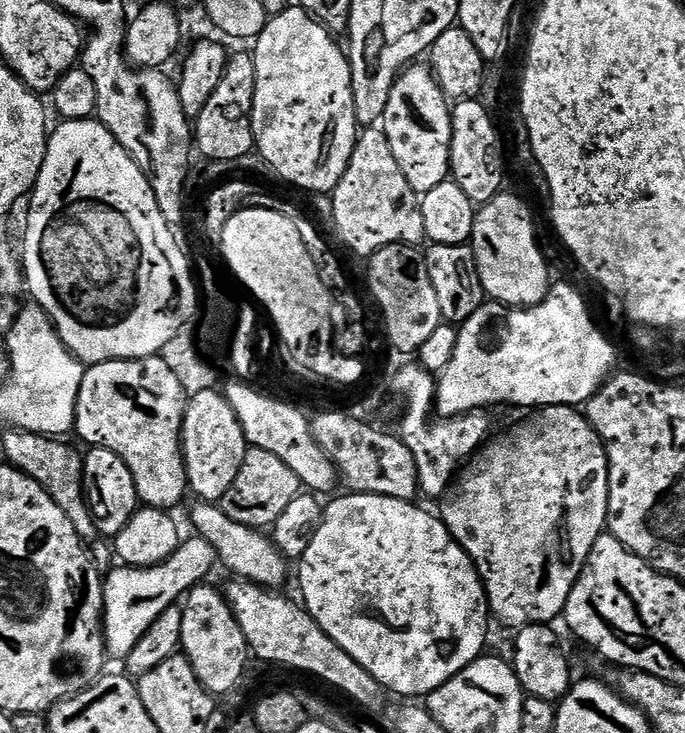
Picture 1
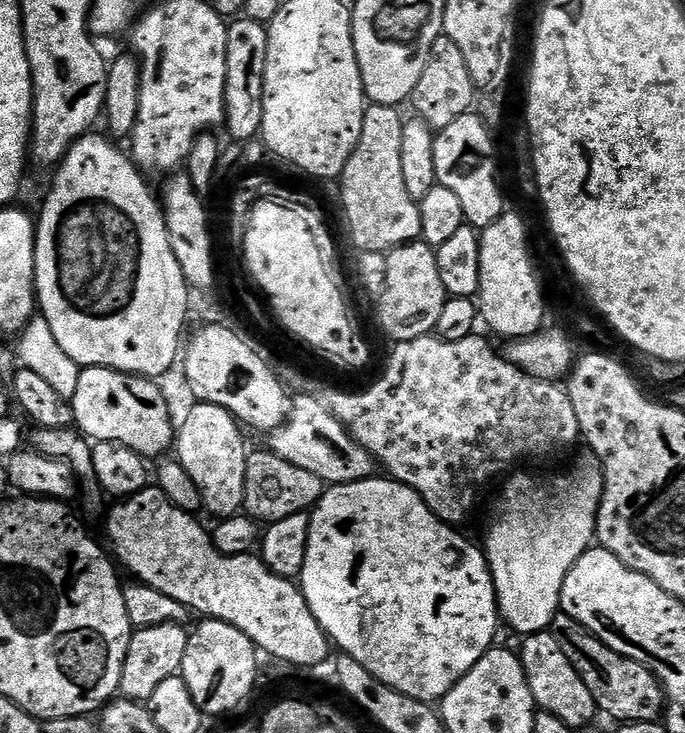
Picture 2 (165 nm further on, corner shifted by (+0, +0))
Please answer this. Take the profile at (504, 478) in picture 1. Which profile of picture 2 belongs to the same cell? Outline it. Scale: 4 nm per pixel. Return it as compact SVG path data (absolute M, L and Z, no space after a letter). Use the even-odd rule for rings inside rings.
M587 459L578 461L569 472L560 472L549 480L509 475L508 485L504 488L504 504L497 506L497 516L489 522L488 533L482 539L501 621L523 637L551 629L552 620L560 612L566 574L596 540L596 515L604 493L604 470L595 459Z

